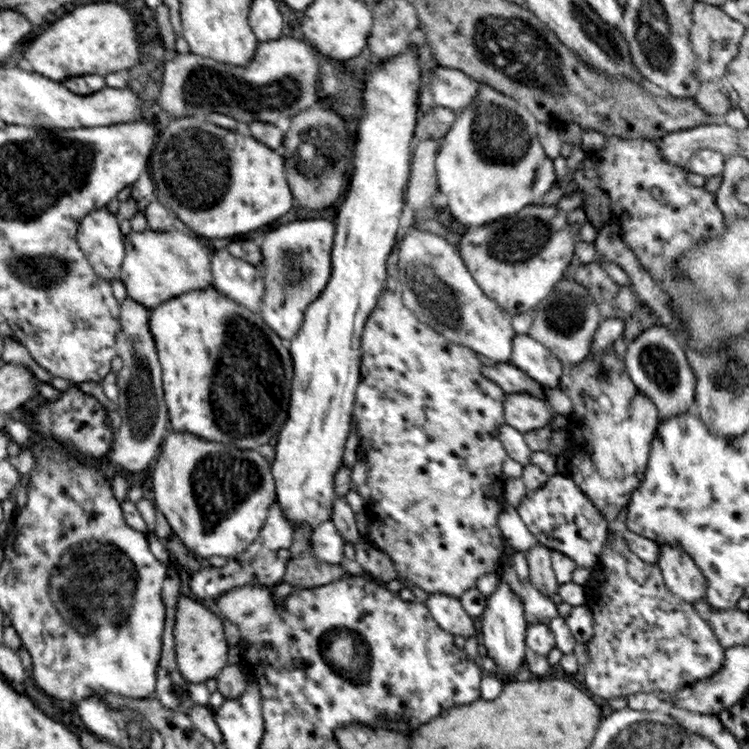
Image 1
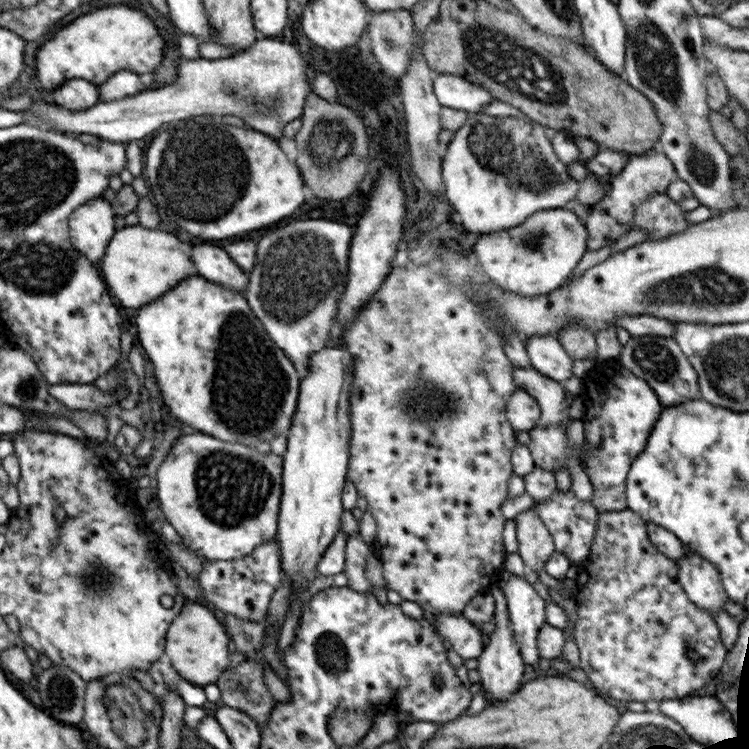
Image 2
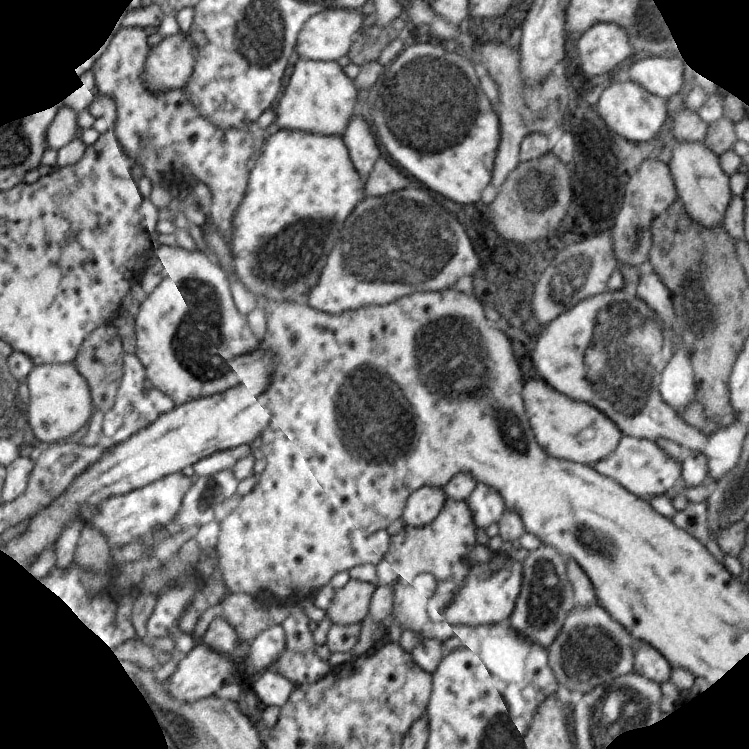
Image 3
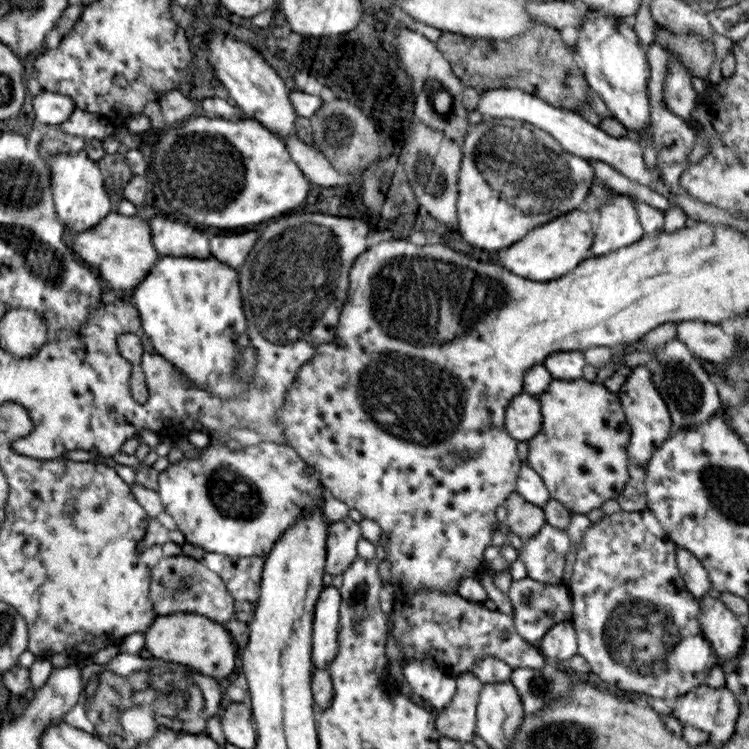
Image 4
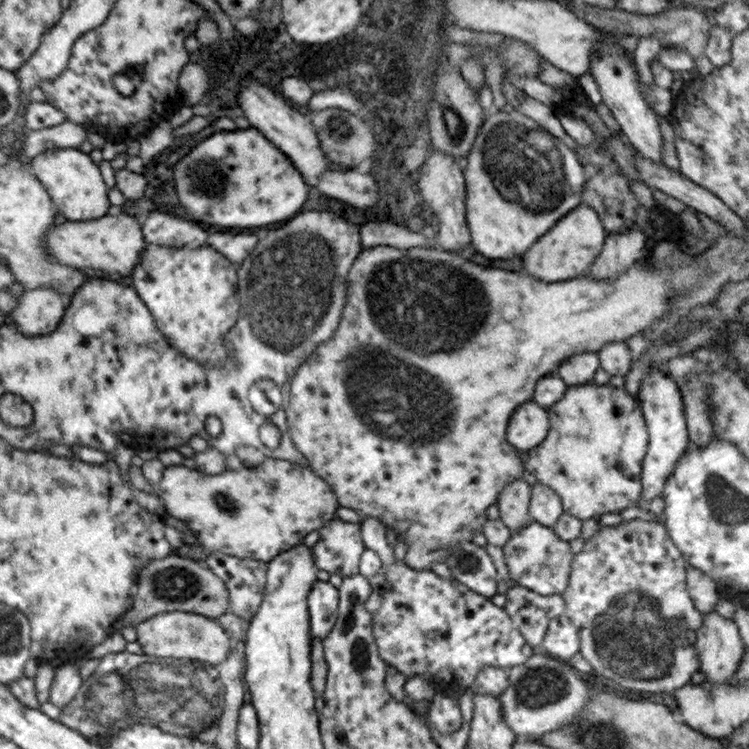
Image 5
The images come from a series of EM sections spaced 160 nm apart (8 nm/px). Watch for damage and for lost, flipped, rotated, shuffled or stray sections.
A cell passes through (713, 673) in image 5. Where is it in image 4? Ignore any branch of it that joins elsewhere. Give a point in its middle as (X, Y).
(725, 632)

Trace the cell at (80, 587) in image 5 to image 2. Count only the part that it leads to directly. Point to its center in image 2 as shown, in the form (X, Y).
(84, 573)

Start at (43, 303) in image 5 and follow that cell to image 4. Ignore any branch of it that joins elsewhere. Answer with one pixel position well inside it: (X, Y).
(23, 333)

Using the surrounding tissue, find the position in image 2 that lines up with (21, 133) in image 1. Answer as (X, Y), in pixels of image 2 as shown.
(20, 140)

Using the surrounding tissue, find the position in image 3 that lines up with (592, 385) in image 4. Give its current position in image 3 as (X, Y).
(487, 545)

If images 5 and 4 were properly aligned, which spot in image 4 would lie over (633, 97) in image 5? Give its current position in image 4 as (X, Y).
(636, 100)

